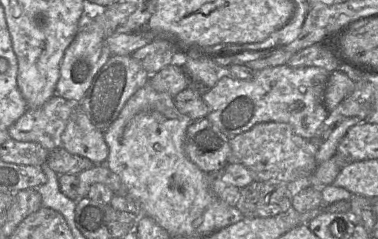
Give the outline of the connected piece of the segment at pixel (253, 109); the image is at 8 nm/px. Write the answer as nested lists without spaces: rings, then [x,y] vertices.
[[[287,64],[256,72],[251,80],[223,75],[202,98],[208,106],[207,118],[229,139],[262,122],[279,122],[291,126],[294,133],[311,140],[328,116],[325,88],[330,72],[321,67],[293,68]]]

